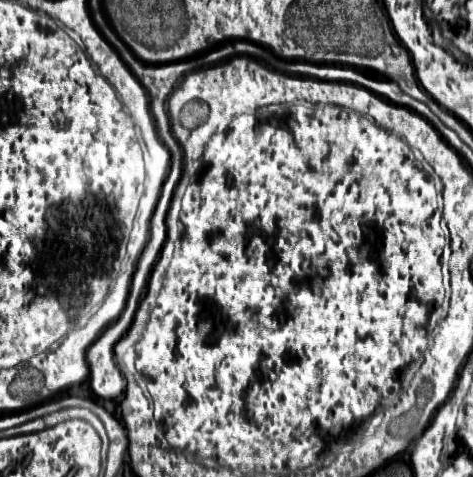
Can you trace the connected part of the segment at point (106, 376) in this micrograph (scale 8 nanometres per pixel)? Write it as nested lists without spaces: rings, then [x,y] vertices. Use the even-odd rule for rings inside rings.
[[[101,353],[101,355],[87,355],[87,363],[91,367],[91,389],[101,399],[115,399],[125,389],[125,377],[117,369],[113,355]]]

